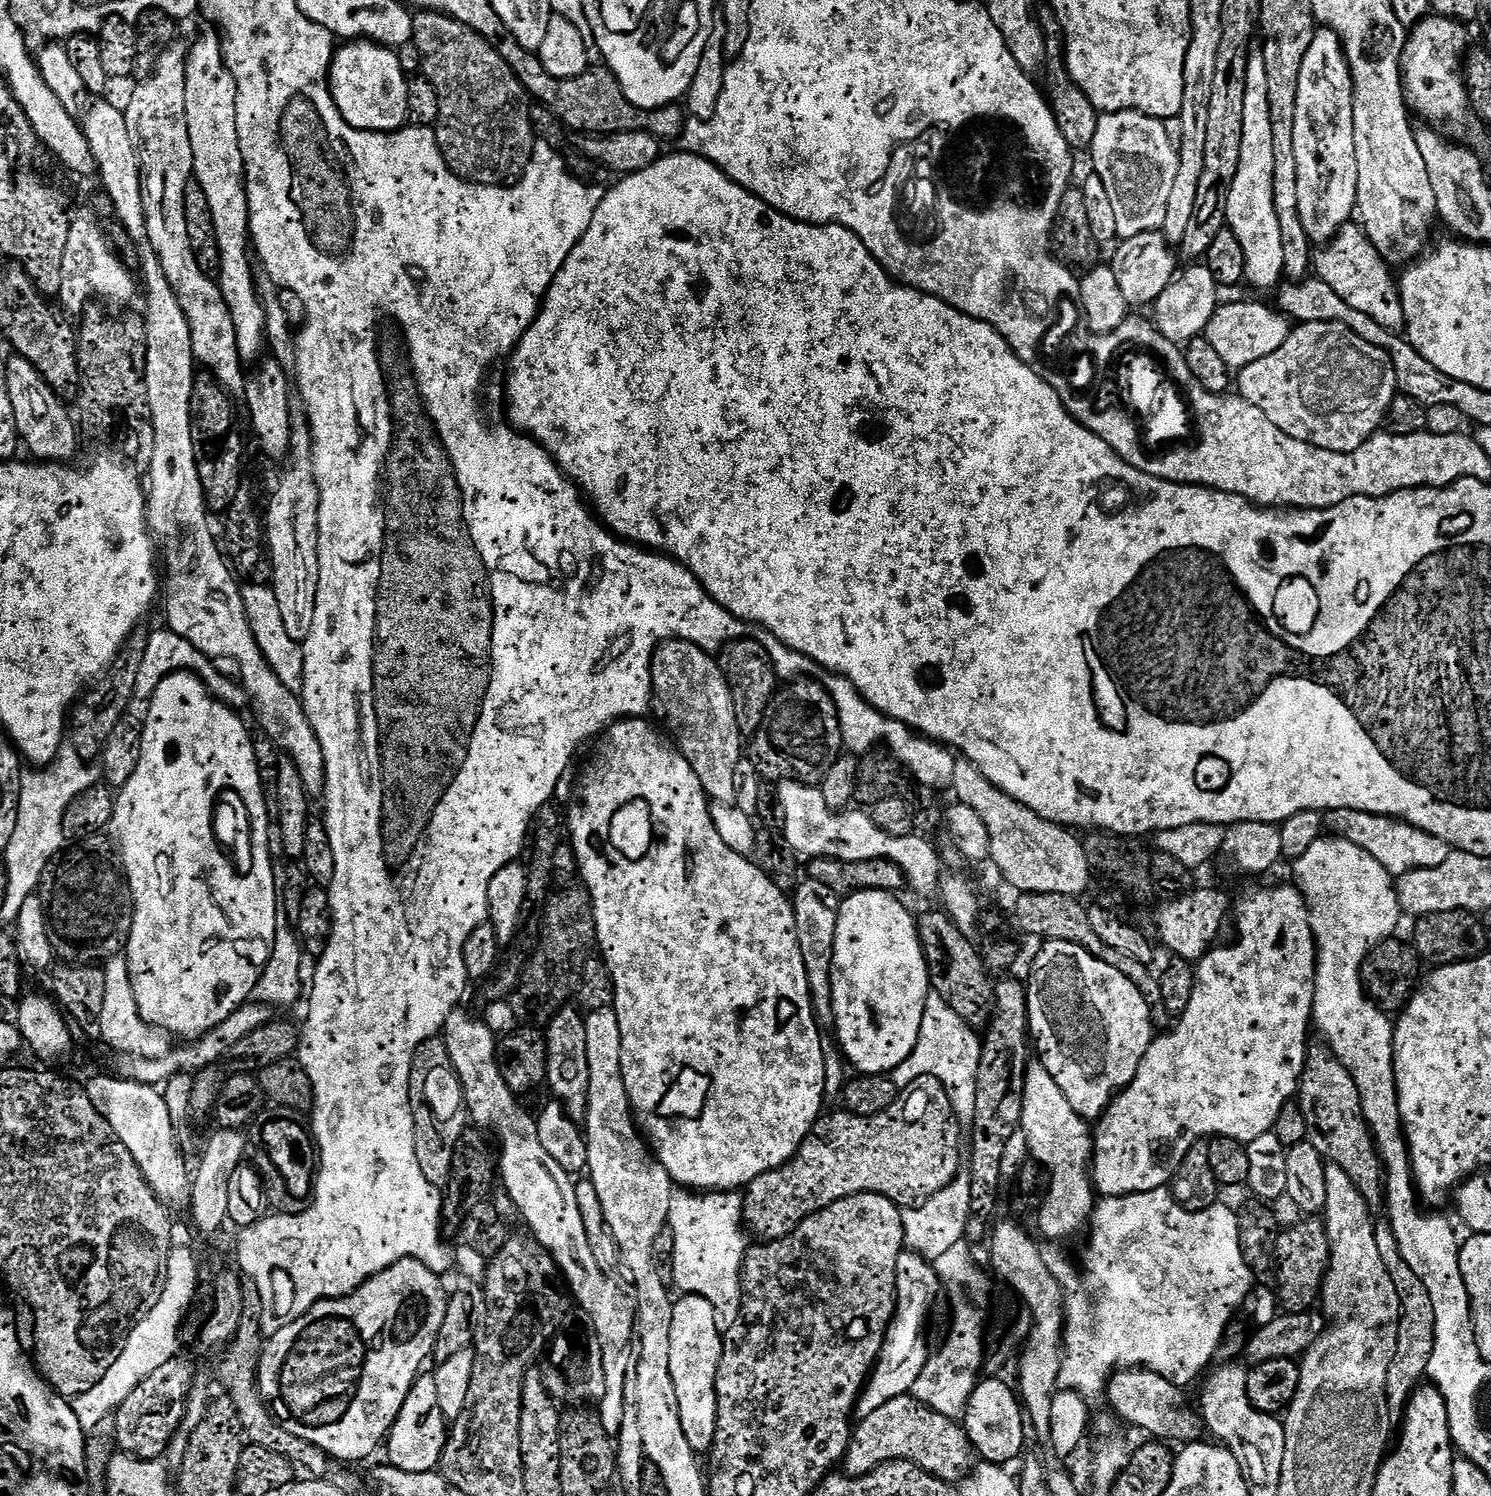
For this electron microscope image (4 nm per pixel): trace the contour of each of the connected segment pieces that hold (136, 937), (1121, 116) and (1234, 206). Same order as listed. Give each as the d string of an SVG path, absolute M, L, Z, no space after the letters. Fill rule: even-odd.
M193 671L170 673L169 676L165 677L161 684L157 686L157 689L154 690L151 699L147 701L146 707L148 707L148 717L145 715L142 720L144 726L144 733L142 734L142 758L138 758L138 770L134 770L134 774L130 774L130 782L126 782L123 788L115 793L116 805L114 806L114 814L112 815L110 833L112 832L113 837L111 836L111 839L114 841L115 847L118 849L124 861L124 874L129 881L135 882L135 880L141 880L142 883L148 884L151 880L161 880L160 888L154 889L153 892L146 893L141 900L139 897L139 899L135 901L134 908L135 911L139 913L139 916L138 918L133 919L132 929L128 935L128 942L126 945L126 955L128 957L128 965L130 966L130 980L134 986L134 996L138 998L138 1008L142 1016L156 1028L161 1028L173 1038L179 1038L179 1036L181 1036L179 1039L187 1042L195 1040L196 1037L206 1034L210 1030L214 1030L214 1026L226 1022L226 1018L230 1018L230 1014L234 1014L234 1010L238 1010L244 1004L249 1003L254 986L258 982L258 978L262 974L262 970L270 958L275 938L275 870L273 868L274 858L272 858L273 849L270 846L257 846L259 839L255 836L254 831L251 830L248 815L245 812L245 810L248 809L248 803L242 802L237 798L236 795L240 792L240 788L232 788L232 784L244 784L244 792L250 792L250 790L256 790L256 787L260 784L260 767L256 761L256 755L254 754L252 732L250 731L250 728L247 728L247 726L240 721L240 717L242 717L241 713L239 711L233 711L220 700L217 700L215 696L209 692L207 686L203 683L200 677ZM212 844L216 844L216 852L220 852L220 856L212 856Z
M1110 112L1100 116L1090 149L1092 168L1110 196L1121 241L1138 234L1160 232L1166 222L1166 205L1174 178L1178 178L1180 154L1164 124L1167 123L1163 119L1141 112Z
M1263 51L1249 55L1246 66L1246 98L1242 101L1242 154L1238 158L1238 174L1234 186L1230 186L1230 198L1226 202L1227 228L1242 244L1246 256L1245 281L1256 288L1275 289L1284 275L1282 266L1282 234L1278 231L1278 210L1274 210L1274 132L1270 122L1270 94L1266 87L1266 62Z

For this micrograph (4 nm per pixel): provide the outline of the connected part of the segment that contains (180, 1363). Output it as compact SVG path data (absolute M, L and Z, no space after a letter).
M174 1358L142 1380L126 1402L117 1407L117 1449L139 1460L161 1459L167 1453L168 1445L181 1431L186 1401L195 1378L188 1361Z

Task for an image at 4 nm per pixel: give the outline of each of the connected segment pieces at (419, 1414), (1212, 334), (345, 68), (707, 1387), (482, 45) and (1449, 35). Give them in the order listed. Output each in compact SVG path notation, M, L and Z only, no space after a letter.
M421 1374L413 1382L410 1394L406 1394L406 1402L402 1402L402 1410L386 1437L387 1463L407 1472L431 1472L439 1465L449 1435L449 1421L442 1414L442 1406L438 1406L435 1375Z
M1244 300L1241 304L1221 303L1202 336L1214 346L1229 370L1239 370L1250 366L1250 362L1258 362L1258 358L1266 358L1266 354L1274 354L1274 350L1286 342L1289 331L1289 321L1275 307Z
M348 42L337 47L330 69L334 102L344 121L359 131L387 134L399 132L409 123L408 81L395 51L373 42Z
M681 1295L673 1303L673 1321L670 1333L670 1378L674 1378L674 1394L678 1398L680 1432L686 1434L692 1451L708 1454L716 1441L718 1430L718 1402L716 1375L724 1353L722 1325L716 1321L716 1311L706 1298Z
M417 11L412 17L412 38L411 41L418 46L421 51L421 62L423 64L422 75L432 83L434 90L438 90L438 118L434 125L436 141L440 147L442 158L448 163L448 169L459 176L460 179L468 181L469 184L481 184L487 188L507 188L517 184L528 171L528 164L532 160L532 151L536 149L538 143L538 132L534 127L534 116L528 109L530 97L528 92L518 82L514 70L504 61L502 54L498 52L484 37L480 37L470 26L463 25L462 22L456 21L453 17L444 16L442 13Z
M1429 14L1423 22L1411 29L1404 42L1402 61L1404 99L1415 115L1417 112L1422 119L1445 128L1440 130L1452 138L1460 138L1468 119L1473 119L1474 116L1468 103L1468 89L1465 88L1461 75L1462 61L1469 51L1468 36L1464 33L1464 28L1465 25L1459 20Z

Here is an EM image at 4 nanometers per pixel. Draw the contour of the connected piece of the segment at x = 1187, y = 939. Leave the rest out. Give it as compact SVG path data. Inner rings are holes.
M1193 887L1192 891L1182 896L1168 898L1156 912L1156 932L1160 940L1173 953L1173 957L1181 960L1198 962L1205 954L1211 952L1224 923L1230 920L1230 900L1224 892L1216 888Z

